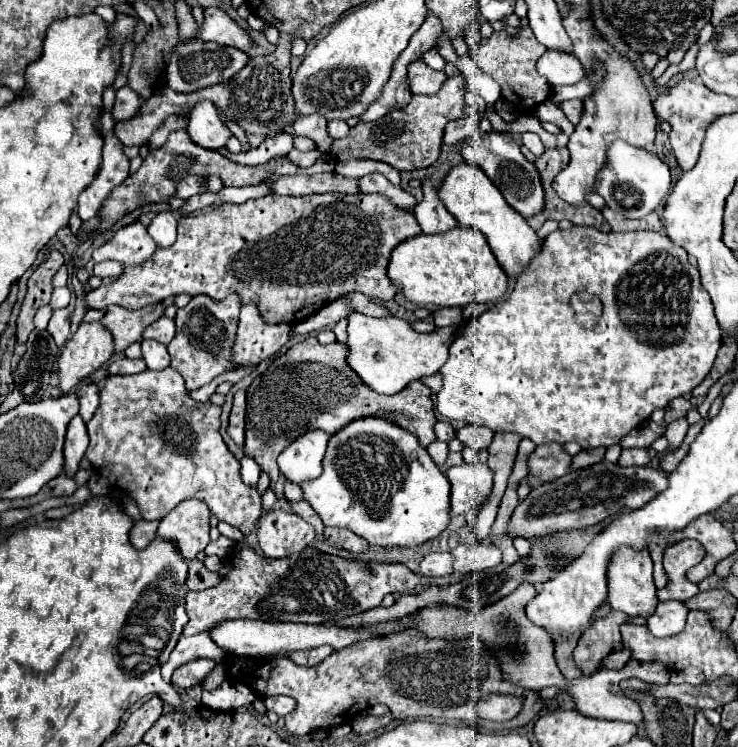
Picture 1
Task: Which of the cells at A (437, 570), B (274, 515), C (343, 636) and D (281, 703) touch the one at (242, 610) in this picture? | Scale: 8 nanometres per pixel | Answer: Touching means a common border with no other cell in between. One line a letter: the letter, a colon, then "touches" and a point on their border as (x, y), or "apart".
A: touches (434, 576)
B: touches (289, 555)
C: touches (266, 620)
D: apart

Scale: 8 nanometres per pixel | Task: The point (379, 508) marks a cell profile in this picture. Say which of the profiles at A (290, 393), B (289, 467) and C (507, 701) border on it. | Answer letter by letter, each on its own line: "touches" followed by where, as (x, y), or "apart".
A: touches (386, 419)
B: touches (321, 464)
C: apart

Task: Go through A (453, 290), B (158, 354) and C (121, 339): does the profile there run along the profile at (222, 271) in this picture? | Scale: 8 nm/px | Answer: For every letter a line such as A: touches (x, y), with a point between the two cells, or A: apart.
A: touches (390, 258)
B: apart
C: touches (130, 308)

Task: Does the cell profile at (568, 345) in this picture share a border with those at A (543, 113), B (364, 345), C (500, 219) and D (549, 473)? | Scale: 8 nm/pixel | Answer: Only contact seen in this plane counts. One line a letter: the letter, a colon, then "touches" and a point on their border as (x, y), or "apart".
A: apart
B: touches (449, 347)
C: touches (531, 261)
D: touches (551, 443)

